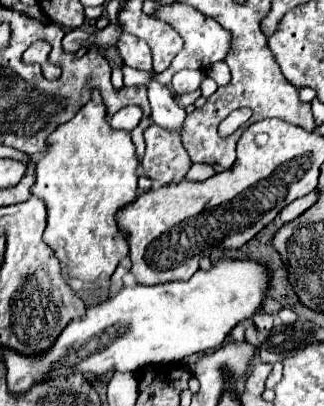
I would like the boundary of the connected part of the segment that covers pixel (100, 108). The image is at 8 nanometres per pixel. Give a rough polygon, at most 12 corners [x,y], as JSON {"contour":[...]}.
{"contour":[[97,89],[35,161],[45,241],[81,281],[129,255],[129,131]]}

